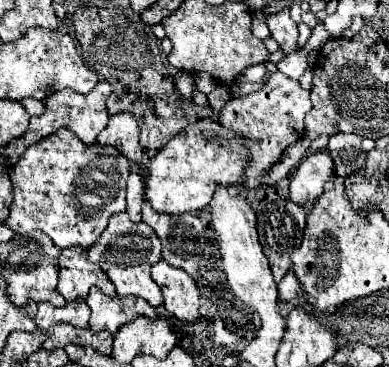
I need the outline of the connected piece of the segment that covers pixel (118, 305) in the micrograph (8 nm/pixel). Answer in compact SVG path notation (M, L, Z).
M99 289L89 291L87 305L91 309L89 329L91 331L109 331L111 335L117 333L117 329L131 321L135 315L143 315L149 319L157 317L157 311L149 307L149 303L141 301L141 297L105 297Z

